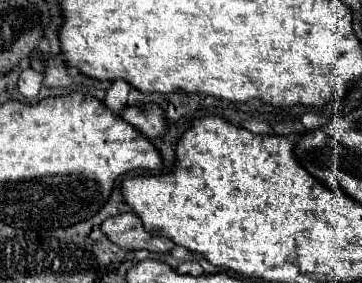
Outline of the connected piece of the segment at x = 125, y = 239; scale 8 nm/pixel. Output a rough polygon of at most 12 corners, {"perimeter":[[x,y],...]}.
{"perimeter":[[134,213],[102,223],[102,231],[122,249],[168,253],[166,237],[150,237]]}

